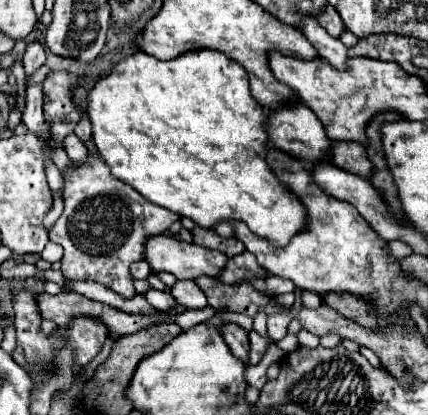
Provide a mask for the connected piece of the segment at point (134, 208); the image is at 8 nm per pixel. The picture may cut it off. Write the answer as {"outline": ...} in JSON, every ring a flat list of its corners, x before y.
{"outline":[[88,154,84,162,72,162,72,172,62,174,64,176,64,186,62,186,62,196,64,196,64,212,62,216,54,222,54,226,48,228,48,236,52,242,60,244,64,248,62,256,62,272,68,280,92,280,98,284,104,284,106,288,118,292,124,298,136,296,134,292,134,278,130,278,130,264,136,260,144,260,146,252,146,240,156,234,164,234,172,222,180,220,178,214,156,206,142,198,132,186,126,182,114,178,110,174,110,168,106,162,100,158,100,154]]}

